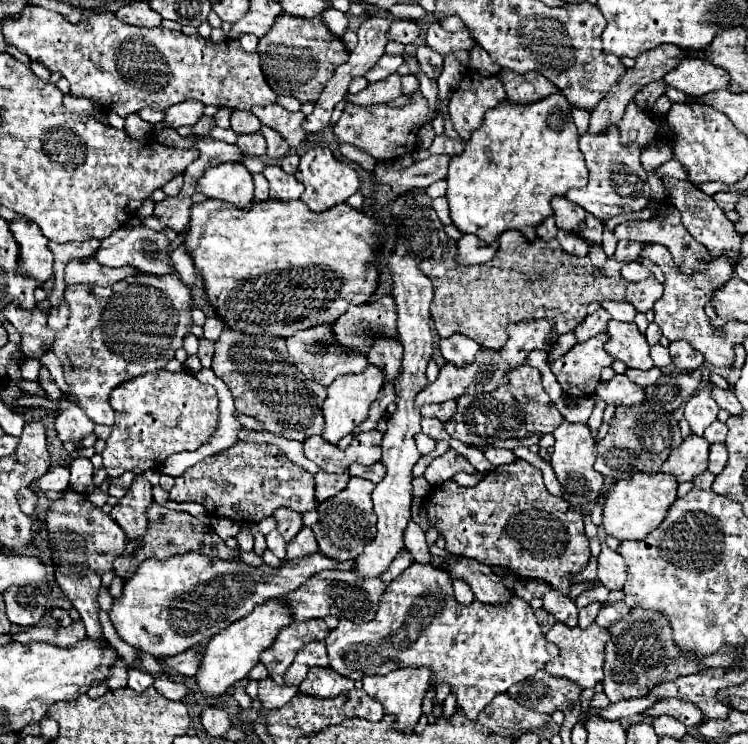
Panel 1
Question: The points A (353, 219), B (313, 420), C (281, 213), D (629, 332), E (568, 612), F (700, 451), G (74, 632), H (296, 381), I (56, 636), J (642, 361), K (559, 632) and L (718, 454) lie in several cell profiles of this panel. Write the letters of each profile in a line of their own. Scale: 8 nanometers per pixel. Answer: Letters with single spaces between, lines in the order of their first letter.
A C
B H
D J
E
F
G I
K
L

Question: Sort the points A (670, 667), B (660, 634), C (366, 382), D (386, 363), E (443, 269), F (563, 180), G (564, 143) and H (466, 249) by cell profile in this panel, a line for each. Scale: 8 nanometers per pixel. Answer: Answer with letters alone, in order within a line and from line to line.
A B
C
D
E
F G
H

